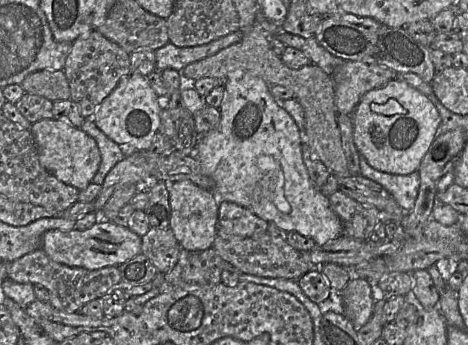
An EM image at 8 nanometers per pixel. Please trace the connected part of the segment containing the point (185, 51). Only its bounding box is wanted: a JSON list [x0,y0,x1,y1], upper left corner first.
[155,30,244,71]

